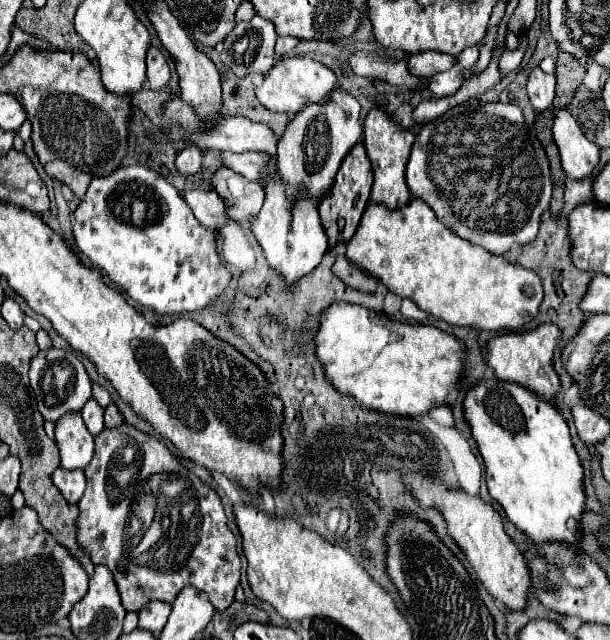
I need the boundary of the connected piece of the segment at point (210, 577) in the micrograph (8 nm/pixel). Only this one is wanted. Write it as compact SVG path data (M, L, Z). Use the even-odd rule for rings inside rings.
M123 423L119 431L105 429L99 437L95 437L95 457L85 469L87 491L77 503L77 541L81 549L89 553L93 565L109 567L119 589L121 603L127 611L139 613L149 601L173 603L183 585L191 585L207 593L213 607L217 611L225 611L227 607L231 607L235 587L239 585L241 559L237 555L235 537L227 527L221 499L209 485L197 485L197 477L193 479L197 489L197 493L193 493L197 509L187 519L173 519L171 527L167 527L157 545L149 549L139 549L141 539L131 539L129 535L131 505L139 495L141 485L157 473L175 471L181 471L181 463L159 439L137 431L127 423ZM127 447L135 449L133 463L125 467L115 467L115 461Z

